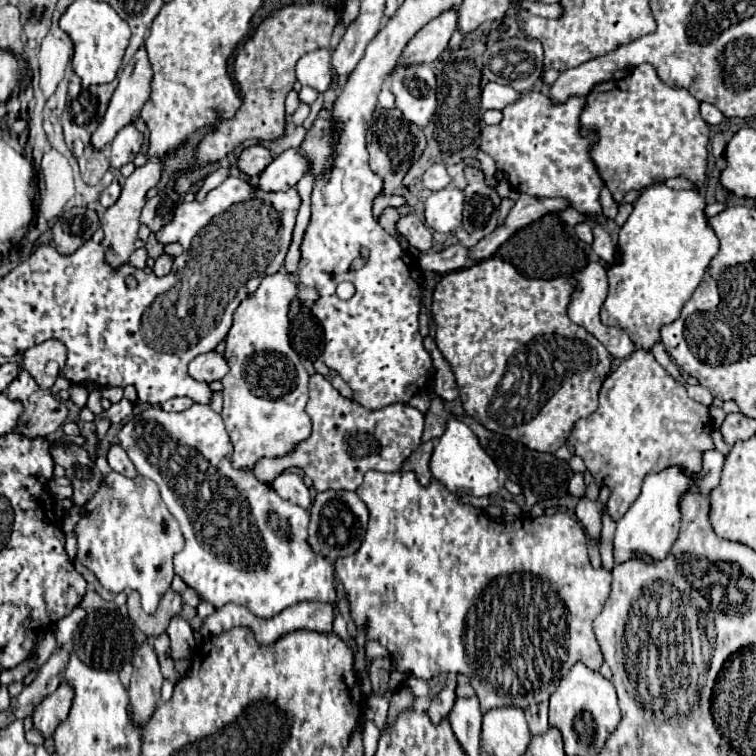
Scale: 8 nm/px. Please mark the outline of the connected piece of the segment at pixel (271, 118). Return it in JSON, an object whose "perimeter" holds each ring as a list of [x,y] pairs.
{"perimeter":[[[321,3],[289,5],[273,11],[259,23],[255,33],[239,47],[233,69],[239,84],[241,105],[233,119],[219,119],[211,125],[211,131],[203,135],[195,149],[195,165],[205,167],[217,163],[233,153],[241,143],[249,139],[273,141],[285,131],[285,97],[293,89],[295,63],[309,51],[329,45],[331,31],[339,17],[333,9]]]}

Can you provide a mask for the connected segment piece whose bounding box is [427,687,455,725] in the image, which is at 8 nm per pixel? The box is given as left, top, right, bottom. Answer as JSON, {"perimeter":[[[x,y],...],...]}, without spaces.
{"perimeter":[[[445,687],[437,697],[433,697],[431,707],[427,709],[427,715],[429,715],[431,723],[437,725],[443,717],[447,717],[449,711],[453,709],[453,703],[455,703],[455,691],[451,691],[449,687]]]}

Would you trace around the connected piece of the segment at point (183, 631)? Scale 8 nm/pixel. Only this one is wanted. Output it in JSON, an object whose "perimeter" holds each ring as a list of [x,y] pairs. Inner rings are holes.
{"perimeter":[[[173,617],[167,633],[171,637],[171,655],[175,661],[181,661],[193,653],[193,649],[195,649],[193,629],[185,619]]]}

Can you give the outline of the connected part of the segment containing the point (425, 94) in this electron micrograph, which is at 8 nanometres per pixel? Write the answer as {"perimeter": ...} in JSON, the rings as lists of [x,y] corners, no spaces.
{"perimeter":[[[399,65],[391,77],[391,91],[405,119],[425,127],[437,111],[435,73],[427,65]]]}

